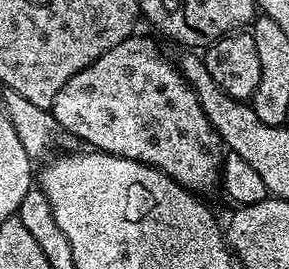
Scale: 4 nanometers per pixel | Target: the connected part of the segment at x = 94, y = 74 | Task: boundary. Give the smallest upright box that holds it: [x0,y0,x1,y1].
[51,34,227,194]

